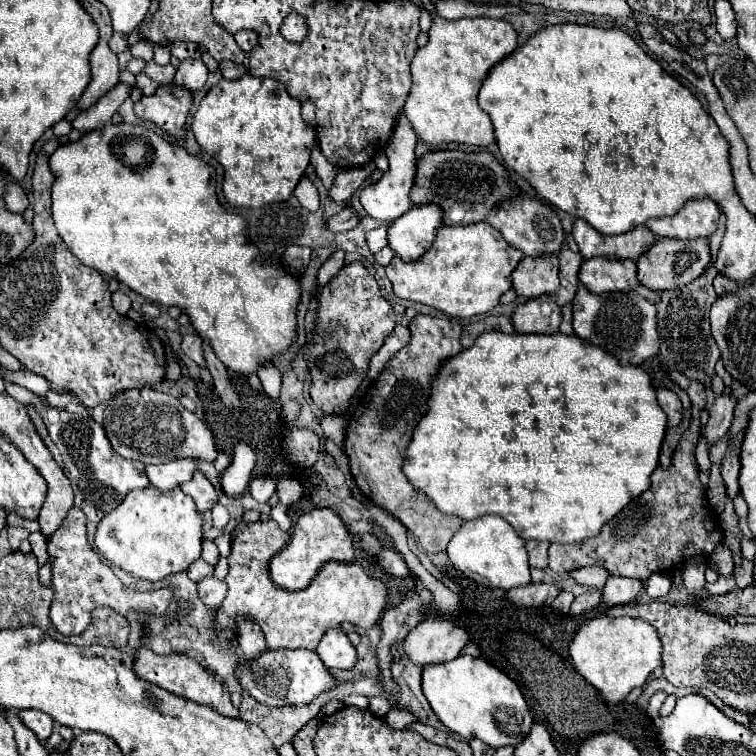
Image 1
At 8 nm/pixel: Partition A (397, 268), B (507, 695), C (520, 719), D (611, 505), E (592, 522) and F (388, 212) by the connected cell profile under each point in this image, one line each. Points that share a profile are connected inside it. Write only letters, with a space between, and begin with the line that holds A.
A
B C
D E
F

